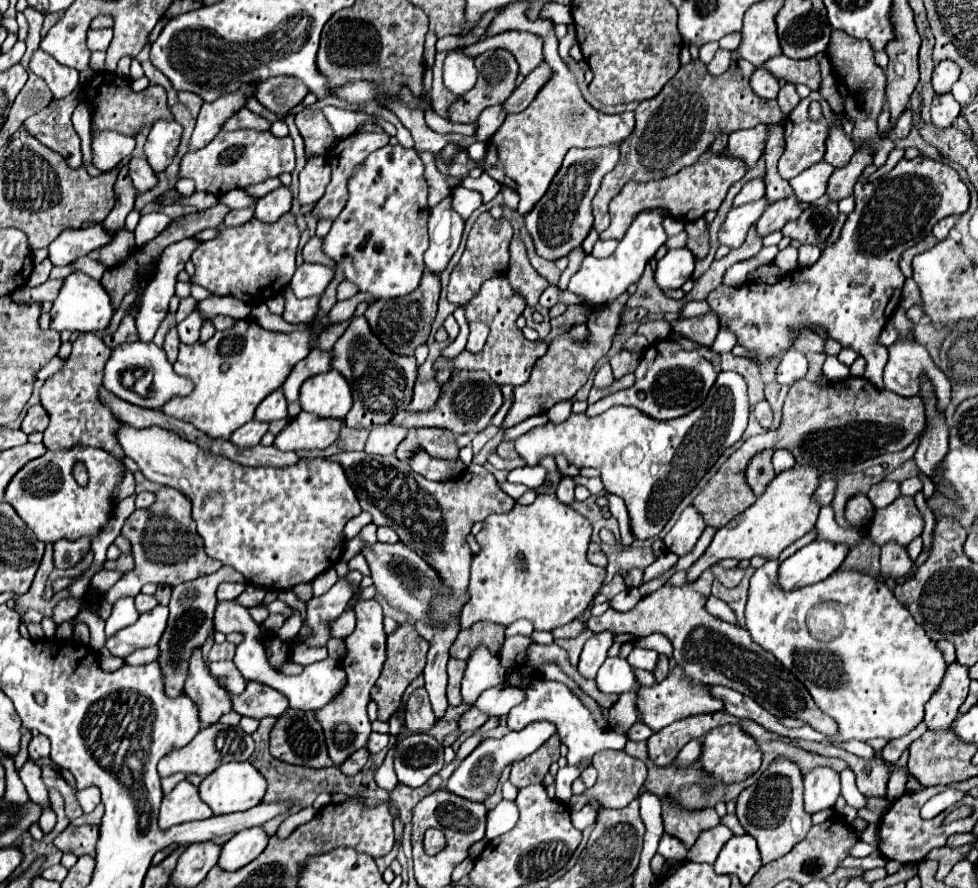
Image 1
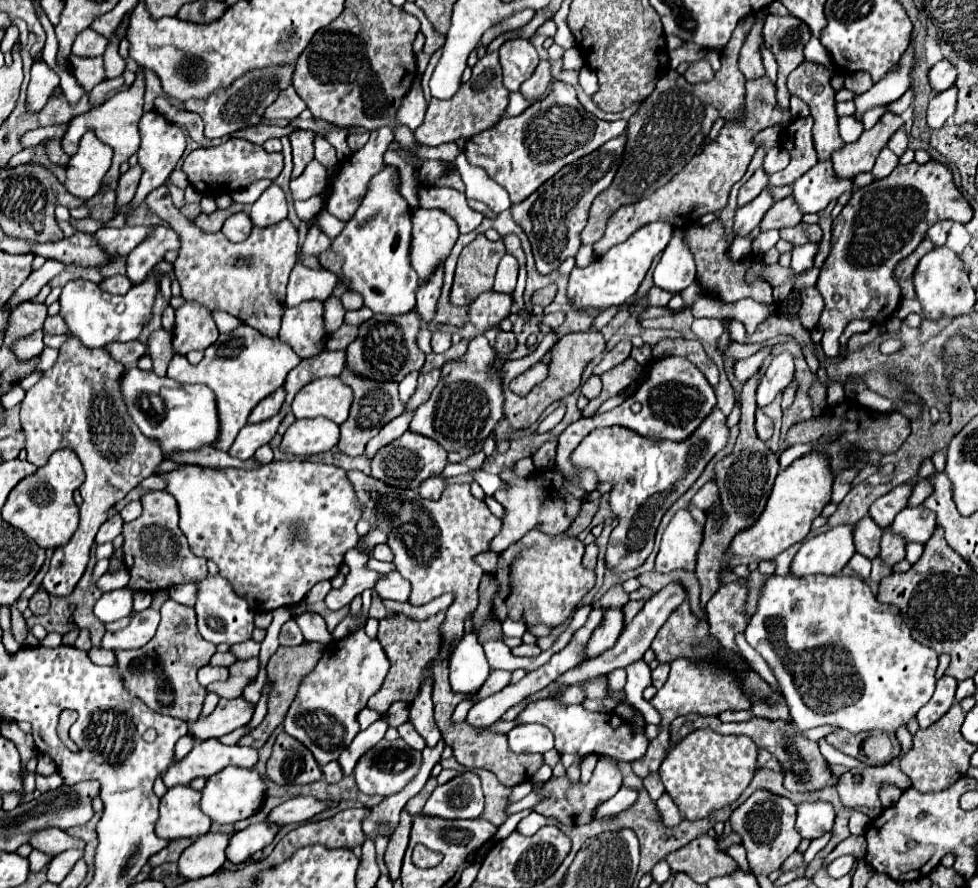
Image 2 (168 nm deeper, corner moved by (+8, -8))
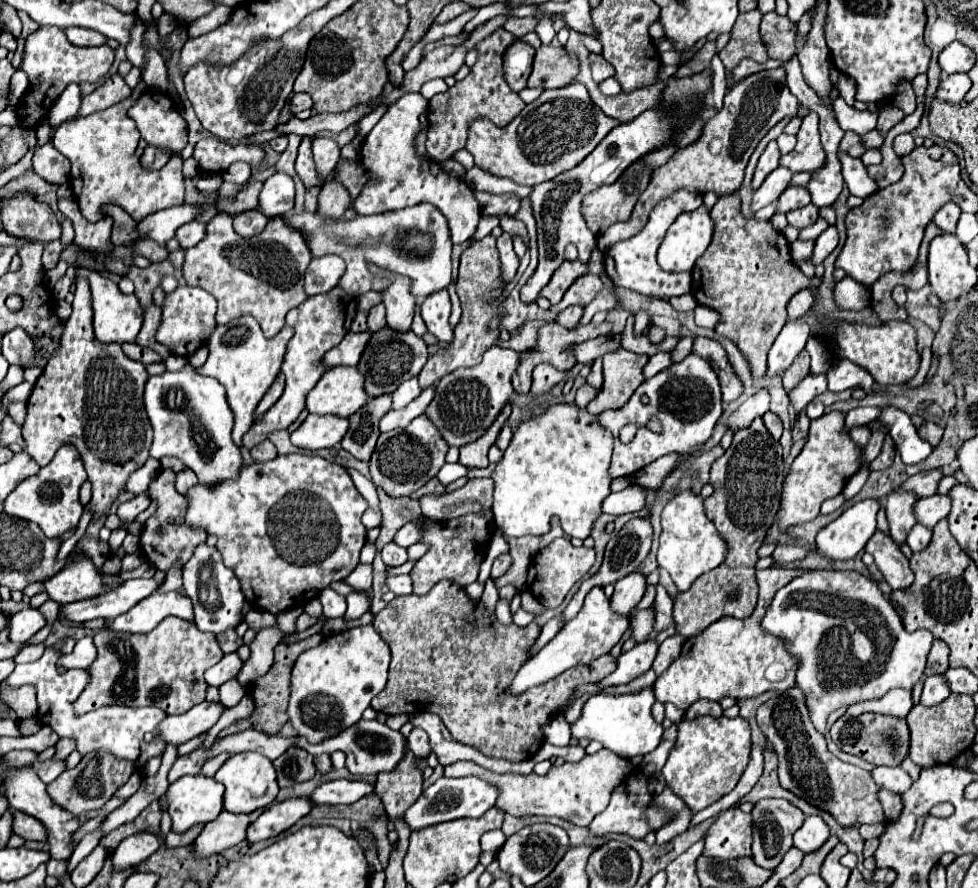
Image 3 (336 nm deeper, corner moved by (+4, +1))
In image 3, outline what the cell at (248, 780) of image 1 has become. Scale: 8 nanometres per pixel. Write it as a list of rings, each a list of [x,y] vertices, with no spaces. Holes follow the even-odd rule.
[[[242,752],[236,756],[230,756],[220,770],[214,776],[218,782],[224,784],[224,810],[234,814],[250,814],[254,810],[262,810],[270,806],[276,800],[278,794],[278,782],[276,782],[276,770],[268,758],[254,752]]]

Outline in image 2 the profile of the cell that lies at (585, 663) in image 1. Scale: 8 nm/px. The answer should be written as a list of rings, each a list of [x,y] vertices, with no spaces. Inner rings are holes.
[[[622,607],[606,609],[602,623],[594,629],[592,639],[590,639],[588,647],[586,647],[586,653],[590,655],[588,659],[598,657],[606,649],[610,649],[616,643],[616,639],[622,633],[622,629],[624,629],[624,613],[622,613]]]

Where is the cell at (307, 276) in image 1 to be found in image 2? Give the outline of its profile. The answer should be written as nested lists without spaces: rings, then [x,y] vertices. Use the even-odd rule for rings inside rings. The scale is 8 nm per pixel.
[[[296,263],[290,273],[286,305],[294,307],[308,299],[326,301],[332,295],[336,283],[338,283],[338,277],[328,269],[310,269],[310,267],[304,267],[302,263]]]

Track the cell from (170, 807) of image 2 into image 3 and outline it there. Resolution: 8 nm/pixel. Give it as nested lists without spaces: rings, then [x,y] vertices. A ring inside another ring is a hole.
[[[202,774],[182,776],[166,790],[172,830],[184,832],[194,824],[206,824],[222,812],[224,786]]]

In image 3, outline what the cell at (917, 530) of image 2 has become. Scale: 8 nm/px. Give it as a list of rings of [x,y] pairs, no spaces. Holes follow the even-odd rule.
[[[928,496],[928,498],[920,498],[914,504],[914,514],[918,524],[926,526],[926,528],[934,528],[942,518],[946,518],[950,512],[950,498],[948,496]]]

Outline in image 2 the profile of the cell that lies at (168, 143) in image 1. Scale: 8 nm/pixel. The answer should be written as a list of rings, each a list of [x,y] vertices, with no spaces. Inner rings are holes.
[[[148,111],[148,113],[142,115],[142,119],[138,121],[138,131],[140,131],[140,139],[142,139],[140,149],[138,149],[138,163],[144,167],[144,173],[142,173],[140,187],[138,187],[136,197],[134,197],[134,205],[140,205],[150,191],[164,185],[164,181],[168,179],[168,175],[172,173],[172,169],[176,167],[176,163],[180,161],[180,157],[182,157],[182,153],[186,149],[184,129],[170,123],[170,121],[166,121],[156,111]]]

